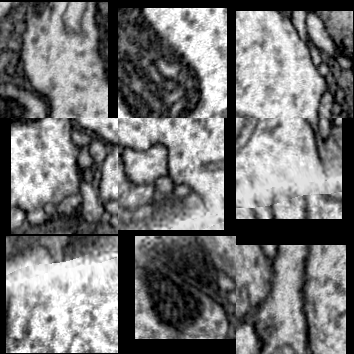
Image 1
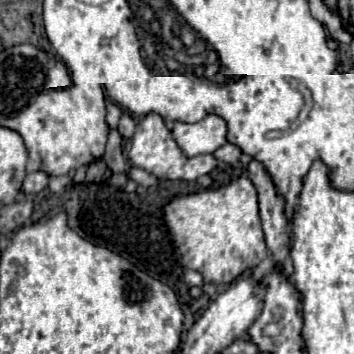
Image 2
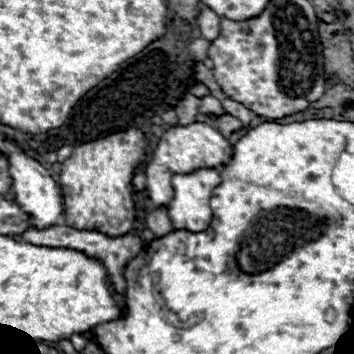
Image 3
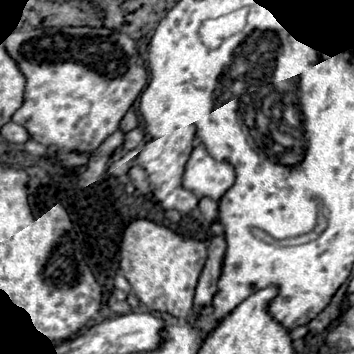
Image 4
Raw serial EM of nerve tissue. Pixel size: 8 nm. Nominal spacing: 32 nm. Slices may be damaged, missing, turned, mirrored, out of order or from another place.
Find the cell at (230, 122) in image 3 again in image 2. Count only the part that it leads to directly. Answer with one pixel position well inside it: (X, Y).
(127, 126)

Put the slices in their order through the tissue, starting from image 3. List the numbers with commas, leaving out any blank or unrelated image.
3, 2, 4, 1

